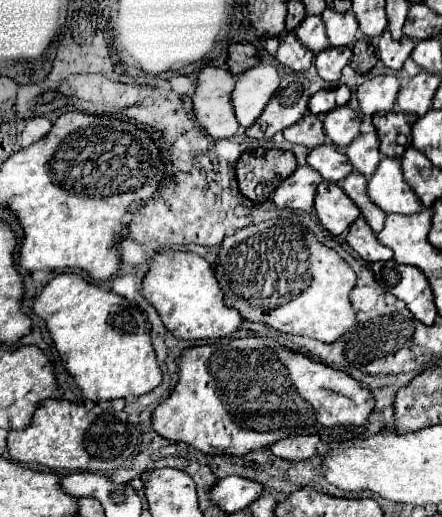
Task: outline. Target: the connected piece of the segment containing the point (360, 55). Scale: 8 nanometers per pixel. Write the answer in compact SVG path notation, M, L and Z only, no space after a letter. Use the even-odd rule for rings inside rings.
M367 36L359 38L353 44L353 58L351 58L351 68L359 74L367 74L373 66L377 64L377 54L375 54L375 44L367 40Z

